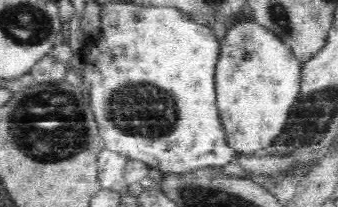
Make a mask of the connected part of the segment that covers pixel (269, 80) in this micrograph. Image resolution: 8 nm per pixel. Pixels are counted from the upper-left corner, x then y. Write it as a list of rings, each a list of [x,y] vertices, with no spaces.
[[[251,18],[230,25],[221,43],[222,53],[216,70],[217,106],[227,144],[237,154],[249,156],[275,144],[285,132],[291,111],[301,92],[303,62],[294,55],[291,47],[284,45],[279,38],[268,33]]]

